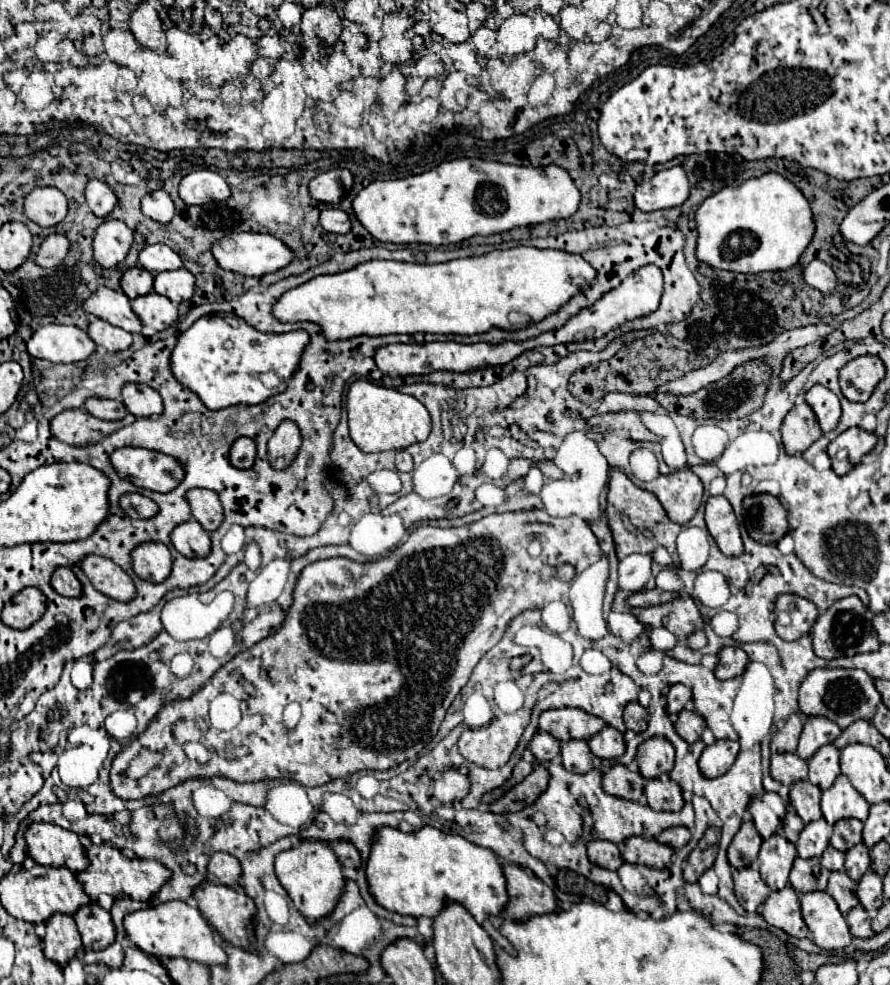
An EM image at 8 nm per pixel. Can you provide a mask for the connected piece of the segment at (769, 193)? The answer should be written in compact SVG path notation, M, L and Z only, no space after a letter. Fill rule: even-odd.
M764 173L762 177L748 179L740 187L722 187L714 195L706 197L696 211L696 231L698 245L696 257L698 261L728 269L736 273L762 273L762 271L780 271L798 263L798 257L808 247L814 227L812 227L812 211L804 195L796 189L794 183L784 179L778 173Z

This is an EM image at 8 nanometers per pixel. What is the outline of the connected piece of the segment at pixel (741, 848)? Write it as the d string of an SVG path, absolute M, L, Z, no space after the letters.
M744 821L740 831L734 835L730 847L728 847L728 861L732 867L736 869L744 869L748 865L754 863L754 859L758 857L762 845L762 837L756 831L752 821Z

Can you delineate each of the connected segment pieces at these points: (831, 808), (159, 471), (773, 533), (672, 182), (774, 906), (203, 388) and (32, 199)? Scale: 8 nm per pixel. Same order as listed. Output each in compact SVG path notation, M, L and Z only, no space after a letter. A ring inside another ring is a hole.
M840 775L830 789L822 791L822 815L830 825L840 819L860 819L864 823L868 807L866 799L852 787L846 775Z
M120 447L110 453L110 463L122 479L160 493L172 491L184 477L184 469L176 459L142 447Z
M768 493L744 497L742 517L748 535L760 543L778 543L790 529L786 509L780 505L778 497Z
M676 165L658 171L648 181L642 181L636 187L634 201L640 211L658 211L682 205L688 199L688 195L690 195L690 185L686 171L680 165Z
M792 887L770 893L770 897L762 905L762 917L768 925L778 927L792 937L808 937L808 927L800 913L800 899L798 893L792 891Z
M206 315L178 337L178 343L170 357L170 369L174 377L184 387L194 391L212 411L238 403L256 405L284 391L284 383L296 371L296 363L300 361L306 343L306 331L262 333L242 319L238 319L238 327L232 327L220 315ZM268 371L274 371L278 375L278 379L282 381L280 387L268 389L262 385L260 375Z
M38 187L34 189L24 203L24 213L30 221L40 227L52 227L66 217L68 201L64 193L56 187Z

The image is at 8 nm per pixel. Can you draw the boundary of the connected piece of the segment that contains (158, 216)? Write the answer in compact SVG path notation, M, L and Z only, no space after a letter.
M158 189L142 197L142 213L158 223L168 223L174 217L174 203L164 189Z

